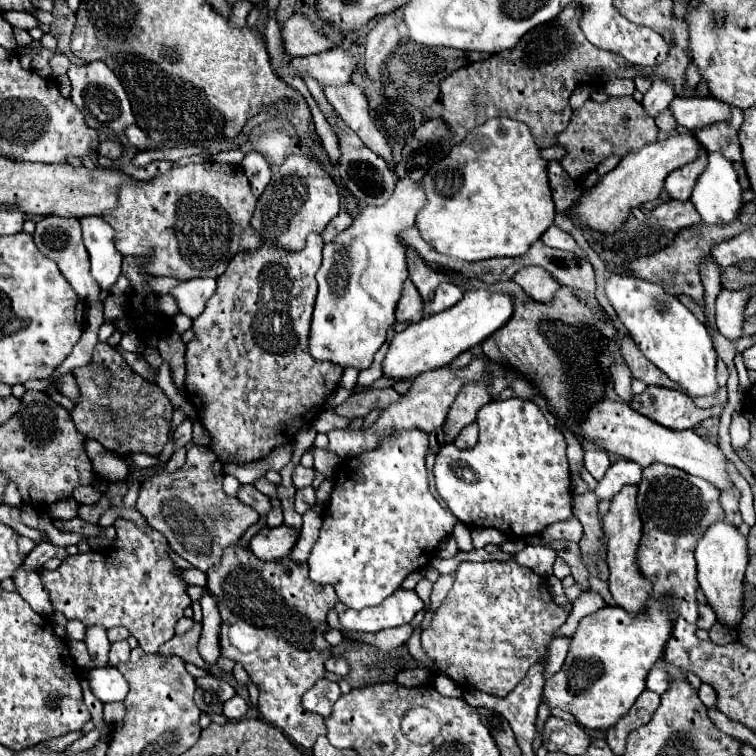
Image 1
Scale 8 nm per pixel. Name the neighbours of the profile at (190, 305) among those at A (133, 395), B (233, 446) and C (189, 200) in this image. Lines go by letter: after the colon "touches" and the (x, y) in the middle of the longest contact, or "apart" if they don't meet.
A: apart
B: touches (208, 300)
C: touches (199, 276)

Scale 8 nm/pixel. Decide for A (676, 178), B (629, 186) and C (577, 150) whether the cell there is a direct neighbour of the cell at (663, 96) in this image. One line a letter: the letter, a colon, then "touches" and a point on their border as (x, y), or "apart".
A: apart
B: apart
C: touches (646, 111)

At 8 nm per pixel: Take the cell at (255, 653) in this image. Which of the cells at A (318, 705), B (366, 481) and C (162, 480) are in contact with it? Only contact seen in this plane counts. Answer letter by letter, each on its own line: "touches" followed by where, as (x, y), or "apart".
A: touches (303, 695)
B: touches (321, 584)
C: touches (221, 557)

